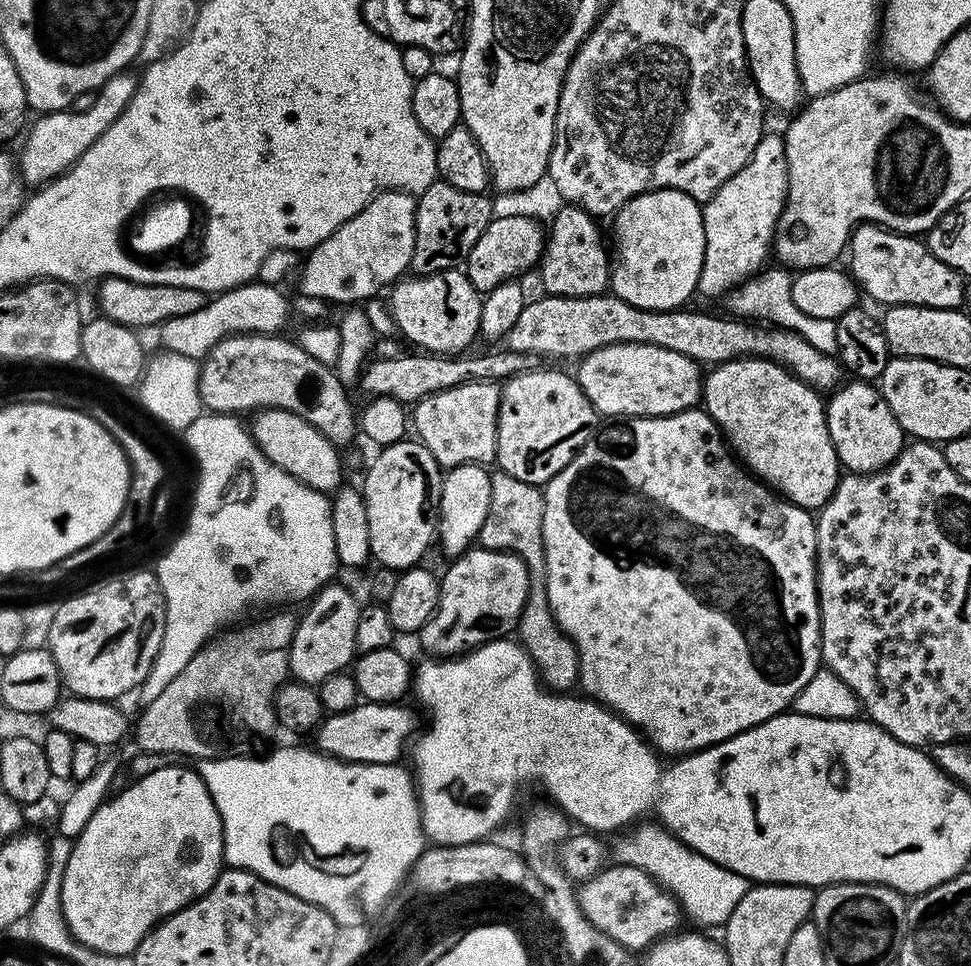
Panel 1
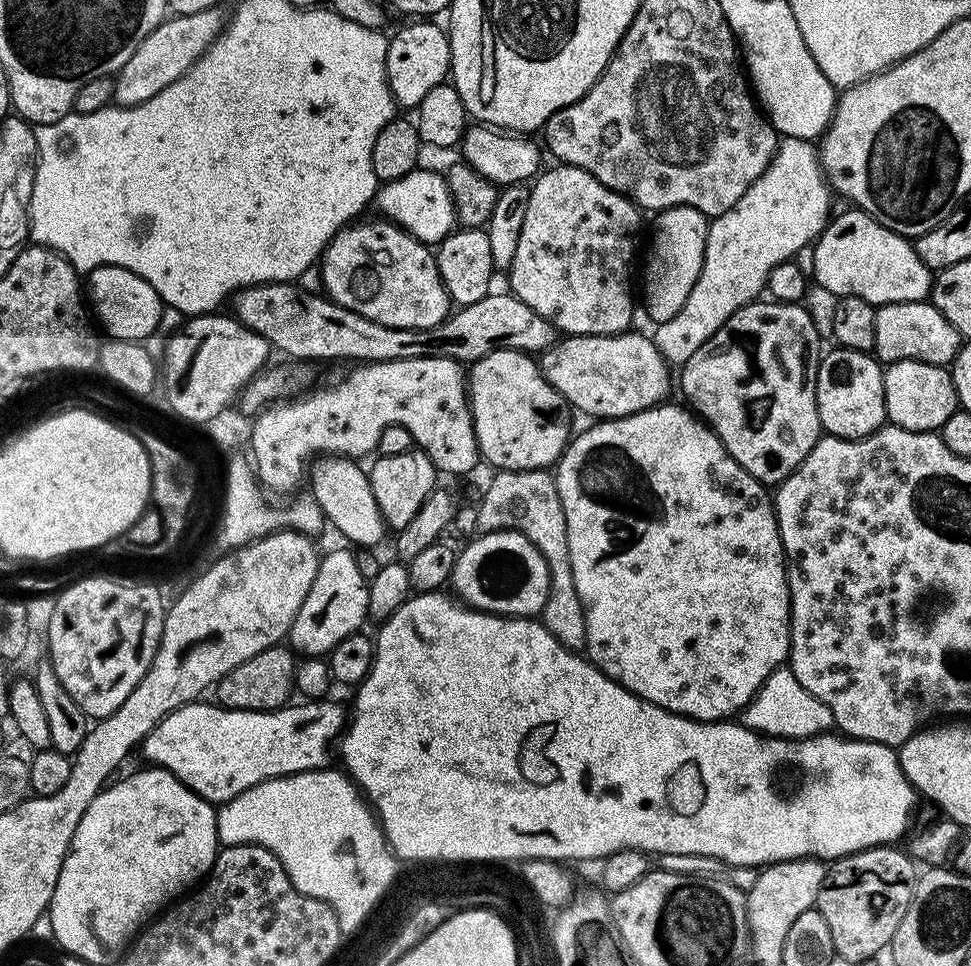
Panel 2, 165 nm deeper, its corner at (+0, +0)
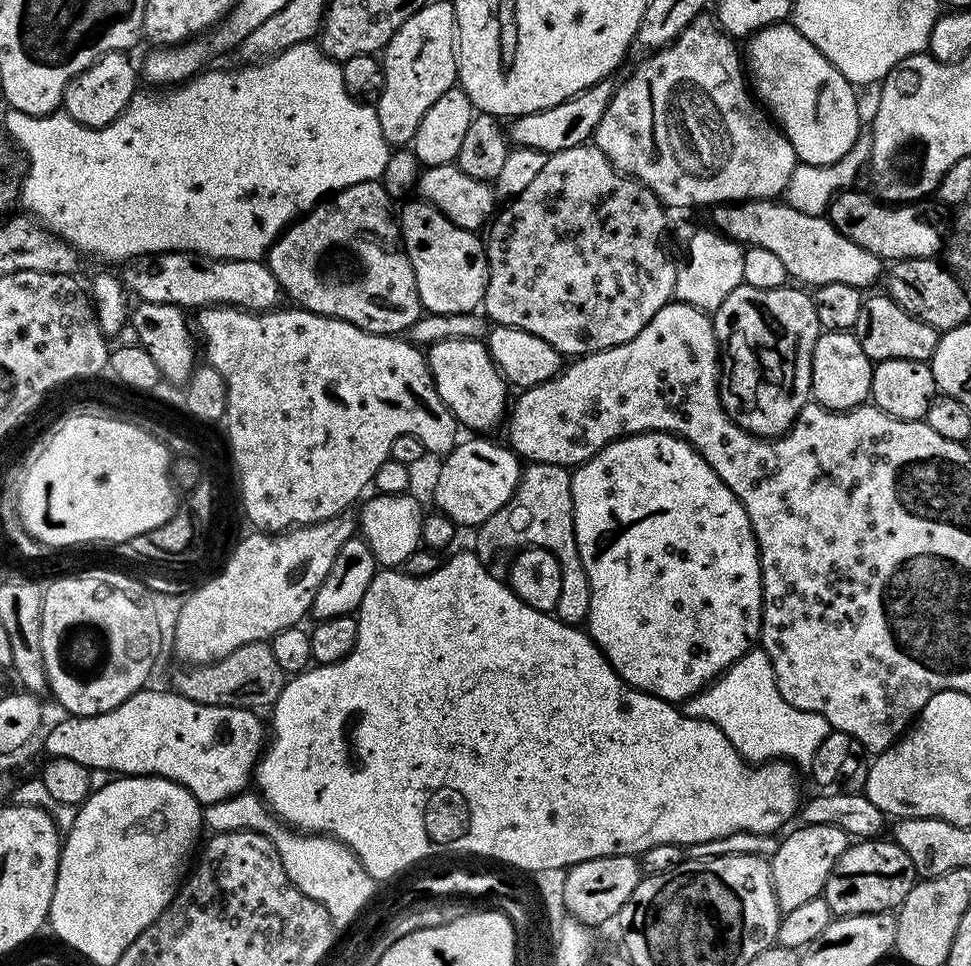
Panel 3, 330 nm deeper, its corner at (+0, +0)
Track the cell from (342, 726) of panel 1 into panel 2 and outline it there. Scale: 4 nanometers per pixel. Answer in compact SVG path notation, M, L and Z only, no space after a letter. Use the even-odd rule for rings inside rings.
M332 698L289 703L272 712L255 712L226 708L219 703L187 704L171 712L145 738L142 753L149 765L164 768L174 774L194 794L198 794L209 804L219 806L229 804L238 794L250 790L267 780L279 776L293 776L299 772L319 772L327 769L328 755L333 755L334 745L346 727L346 708L335 704Z

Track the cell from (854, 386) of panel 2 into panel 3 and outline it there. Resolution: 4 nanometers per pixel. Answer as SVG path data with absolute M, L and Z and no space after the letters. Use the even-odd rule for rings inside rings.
M821 331L818 342L814 342L811 399L831 412L848 412L860 407L872 394L873 367L874 361L858 346L855 331Z

